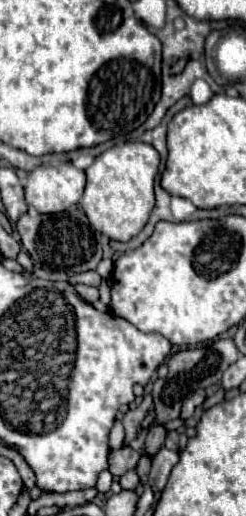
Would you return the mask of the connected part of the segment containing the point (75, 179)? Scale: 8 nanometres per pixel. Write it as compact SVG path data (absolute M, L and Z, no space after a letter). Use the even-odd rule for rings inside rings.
M71 162L61 166L39 166L27 176L25 200L41 214L57 214L81 200L85 172Z

